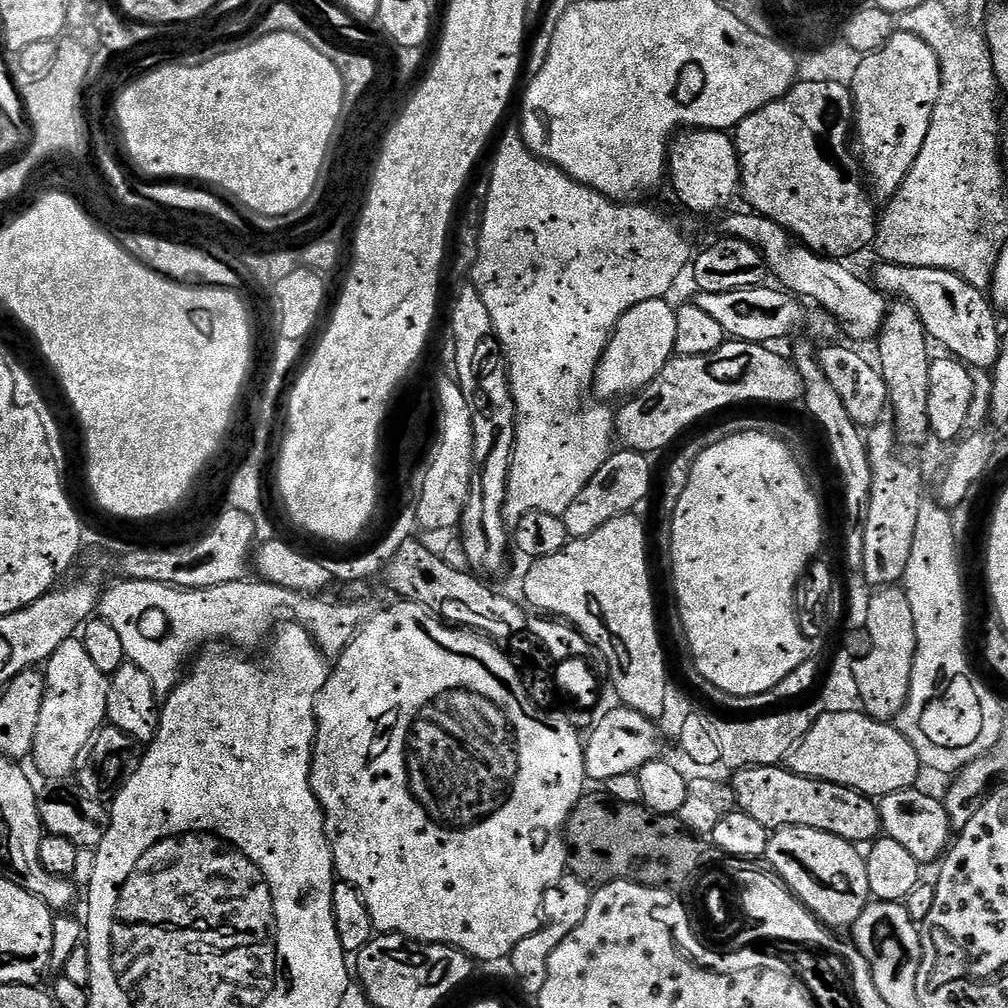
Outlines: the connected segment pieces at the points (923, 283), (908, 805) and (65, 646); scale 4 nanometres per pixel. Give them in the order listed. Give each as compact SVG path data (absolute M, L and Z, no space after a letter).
M881 263L879 265L880 269L876 272L876 280L874 279L874 286L879 290L879 292L884 293L885 297L888 298L899 298L903 303L909 304L910 306L914 306L914 310L918 314L920 318L922 318L922 326L925 330L927 330L929 337L933 341L936 340L941 344L944 348L949 348L951 355L955 357L955 359L965 363L968 365L969 369L972 370L992 370L996 367L996 363L999 360L1000 347L1001 347L1001 337L1002 330L1000 330L1000 324L996 319L998 319L998 313L989 297L985 295L981 289L975 288L974 286L970 286L970 282L966 282L961 278L958 274L954 274L953 272L947 272L946 270L942 270L941 268L927 268L926 266L902 266L901 264L885 264Z
M915 787L903 788L901 792L885 796L879 801L882 832L887 839L898 842L898 846L906 846L906 850L914 854L920 865L935 865L947 853L954 829L944 809L943 799L936 797L935 800L928 792L916 791Z
M73 638L62 642L58 650L54 650L52 659L46 664L46 679L48 681L48 692L42 702L42 714L38 714L38 734L34 734L34 746L32 747L31 759L36 760L36 768L42 775L48 776L49 781L64 782L68 776L77 771L86 749L95 740L97 732L105 727L108 711L106 710L106 694L108 693L109 677L94 666L90 654L86 654L86 646L83 639Z

